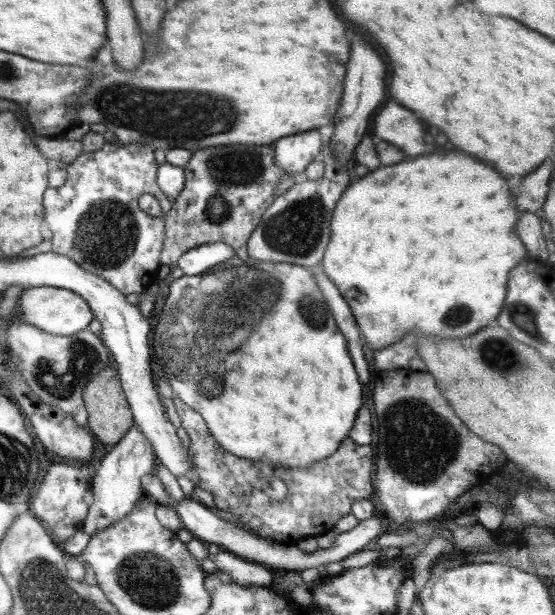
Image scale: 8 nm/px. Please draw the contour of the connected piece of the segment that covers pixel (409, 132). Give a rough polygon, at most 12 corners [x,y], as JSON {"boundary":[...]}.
{"boundary":[[395,102],[372,118],[370,135],[411,158],[423,154],[423,128]]}

